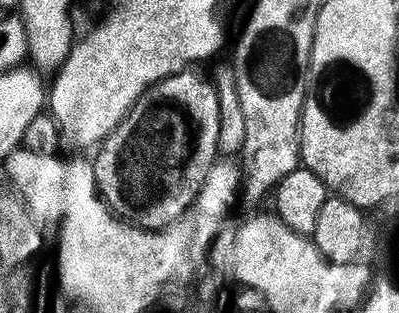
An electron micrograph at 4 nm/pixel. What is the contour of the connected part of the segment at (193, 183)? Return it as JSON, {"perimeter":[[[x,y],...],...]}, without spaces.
{"perimeter":[[[201,70],[176,72],[152,84],[135,102],[135,106],[111,130],[106,140],[96,149],[97,157],[92,157],[93,173],[97,189],[114,209],[126,208],[136,223],[143,228],[165,228],[173,224],[194,204],[201,195],[209,171],[219,160],[219,98],[217,86]]]}

